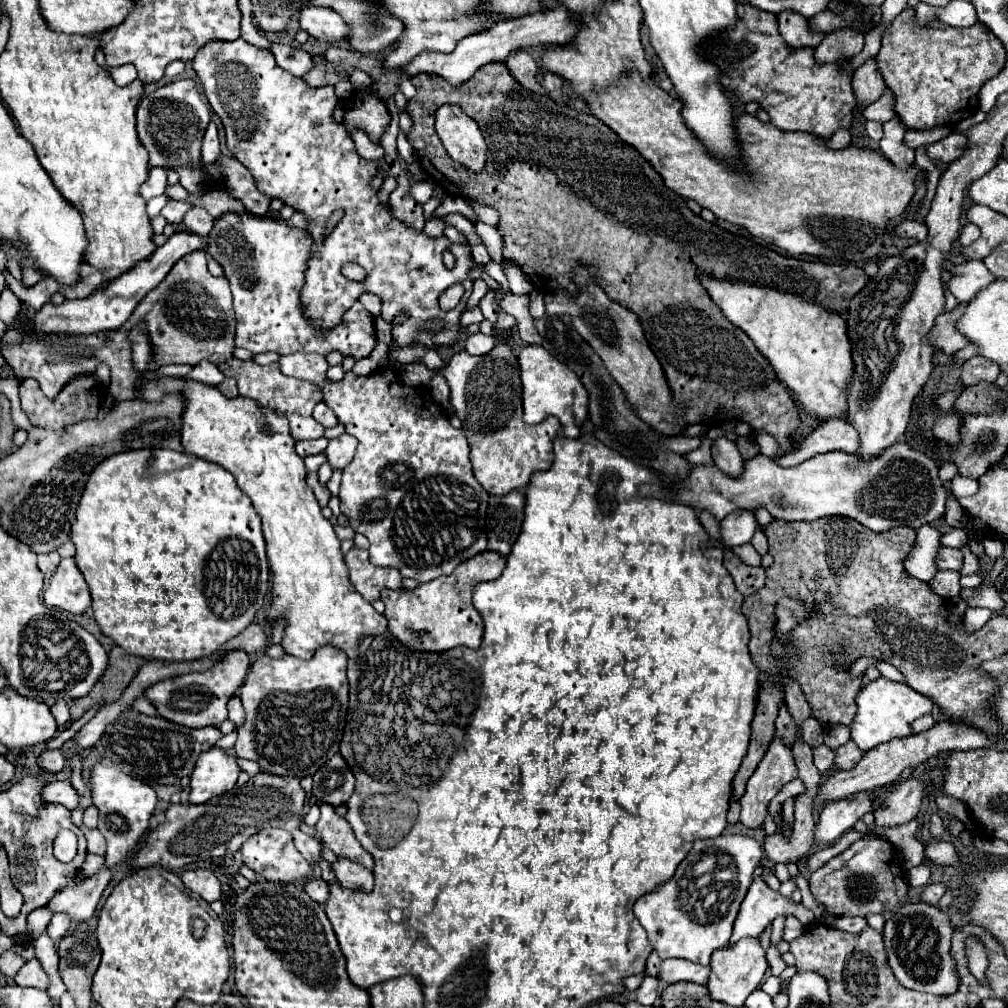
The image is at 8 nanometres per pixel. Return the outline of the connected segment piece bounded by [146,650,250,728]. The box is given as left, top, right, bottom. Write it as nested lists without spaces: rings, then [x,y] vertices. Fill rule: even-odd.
[[[242,650],[226,652],[210,670],[206,672],[192,672],[178,678],[162,680],[150,688],[146,688],[146,698],[158,708],[158,714],[170,722],[182,724],[186,728],[204,728],[204,726],[218,726],[228,718],[226,704],[230,696],[242,686],[250,668],[250,658]]]

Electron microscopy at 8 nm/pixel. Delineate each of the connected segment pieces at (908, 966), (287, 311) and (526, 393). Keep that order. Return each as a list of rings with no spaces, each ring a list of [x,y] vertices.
[[[906,902],[902,908],[896,908],[896,912],[886,920],[884,930],[884,944],[894,976],[898,976],[906,988],[930,994],[952,994],[958,986],[958,976],[950,958],[952,932],[954,928],[948,912],[938,906],[926,902]]]
[[[226,212],[214,220],[206,236],[208,254],[222,264],[224,276],[230,282],[236,312],[236,346],[252,354],[278,352],[280,356],[292,352],[328,354],[340,350],[344,356],[364,358],[376,344],[374,316],[360,300],[348,308],[334,328],[316,328],[304,316],[300,290],[304,286],[308,260],[312,258],[312,236],[306,230],[288,226],[286,220],[254,216],[250,212]]]
[[[538,344],[524,346],[518,354],[518,364],[520,364],[520,380],[522,380],[524,422],[538,424],[546,416],[556,416],[564,426],[564,436],[578,438],[582,422],[588,416],[588,392],[584,390],[578,376]]]

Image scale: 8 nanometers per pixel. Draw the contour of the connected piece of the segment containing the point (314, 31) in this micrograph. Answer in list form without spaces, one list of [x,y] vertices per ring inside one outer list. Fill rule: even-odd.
[[[304,8],[300,12],[300,26],[322,42],[346,42],[350,36],[350,24],[332,8]]]

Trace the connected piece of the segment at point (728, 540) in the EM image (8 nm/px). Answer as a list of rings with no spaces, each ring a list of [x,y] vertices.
[[[734,510],[730,516],[726,516],[720,522],[722,542],[732,548],[750,542],[756,530],[758,530],[758,522],[754,512],[750,510]]]

